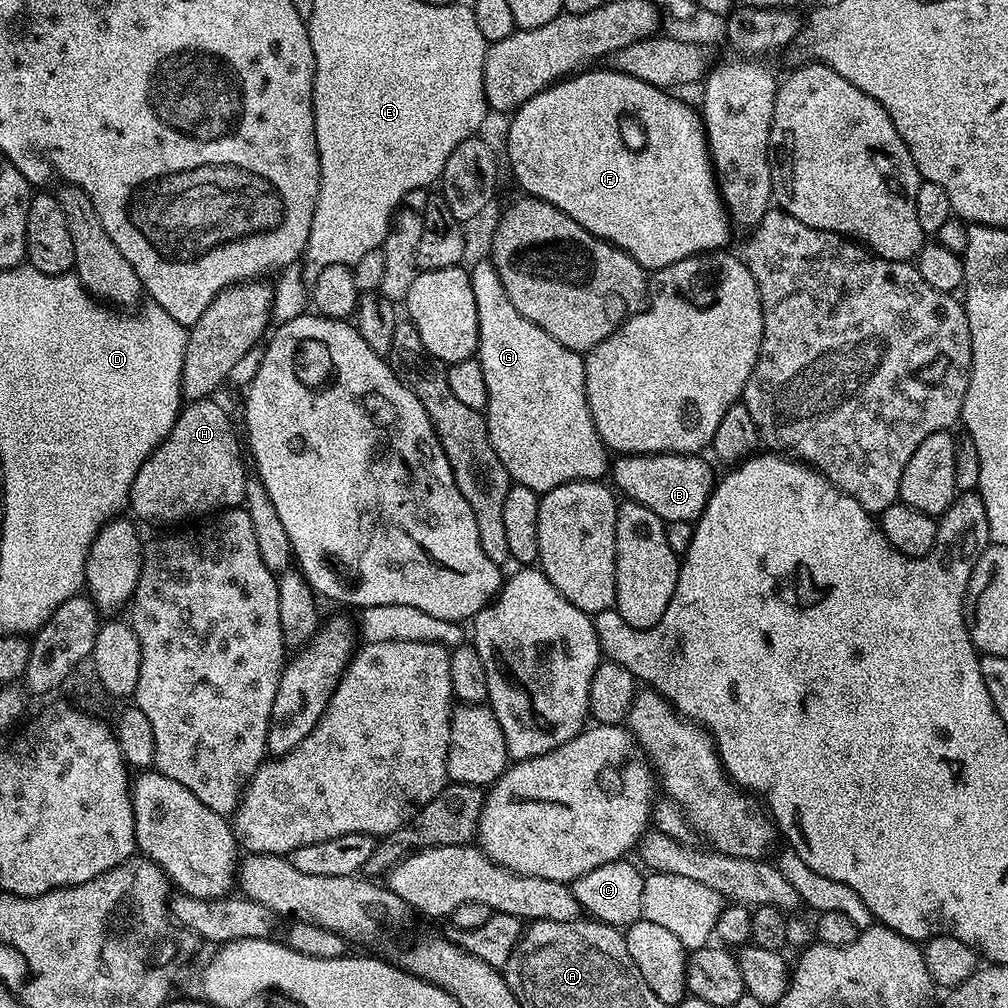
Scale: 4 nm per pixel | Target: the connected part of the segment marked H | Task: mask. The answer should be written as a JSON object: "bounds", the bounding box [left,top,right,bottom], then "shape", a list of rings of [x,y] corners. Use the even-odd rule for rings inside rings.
{"bounds":[129,397,248,524],"shape":[[[208,397],[206,399],[196,399],[185,403],[176,417],[176,422],[171,428],[170,434],[155,448],[148,456],[146,462],[139,467],[138,474],[135,475],[134,482],[131,483],[131,494],[129,496],[129,509],[133,511],[140,519],[154,524],[172,524],[175,520],[184,520],[194,516],[206,516],[221,510],[227,510],[231,507],[239,507],[245,496],[245,482],[248,479],[248,473],[244,470],[244,462],[240,454],[242,452],[242,444],[238,442],[234,426],[224,410],[223,406],[218,403],[217,399]]]}

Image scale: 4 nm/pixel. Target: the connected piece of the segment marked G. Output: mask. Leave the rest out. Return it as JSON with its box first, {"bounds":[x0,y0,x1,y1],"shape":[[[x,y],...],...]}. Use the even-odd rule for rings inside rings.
{"bounds":[468,259,610,494],"shape":[[[491,259],[478,261],[468,272],[470,286],[474,290],[474,306],[478,310],[478,359],[482,374],[486,374],[488,406],[488,437],[494,446],[494,454],[502,458],[509,477],[515,483],[543,494],[575,480],[600,480],[609,471],[610,452],[594,426],[594,418],[586,402],[586,374],[584,356],[579,352],[554,342],[542,326],[534,326],[530,318],[522,318],[514,310],[514,302],[506,298],[506,286],[498,278]]]}

